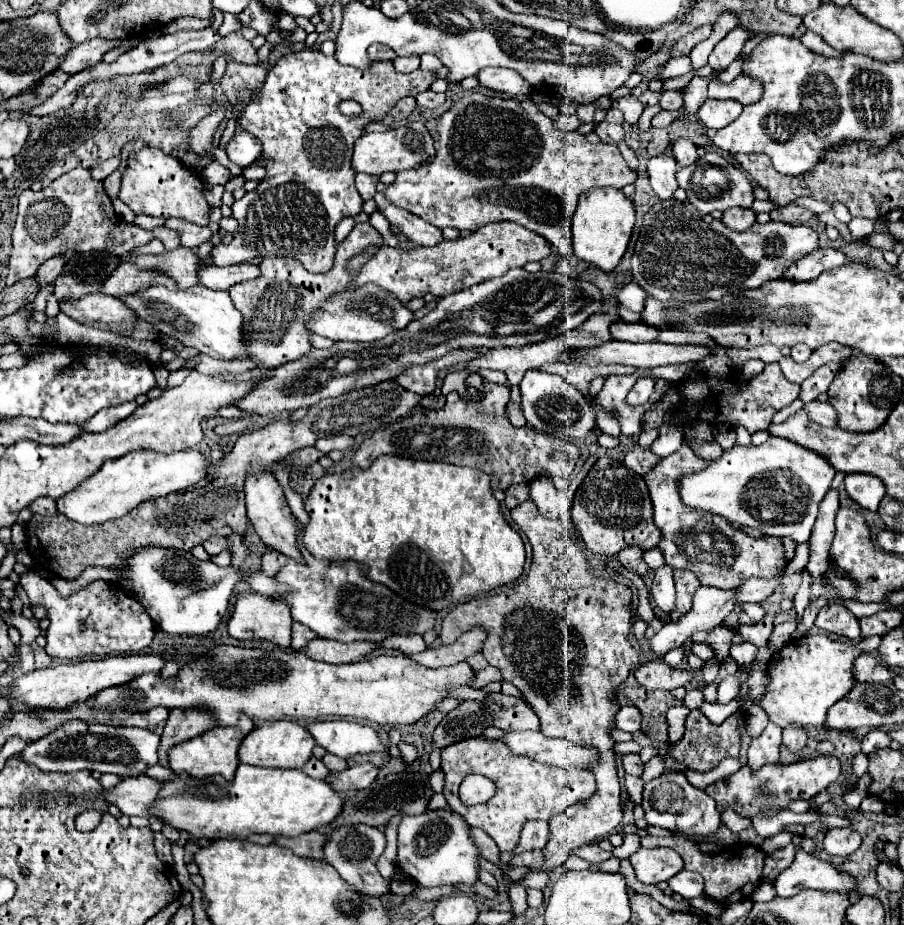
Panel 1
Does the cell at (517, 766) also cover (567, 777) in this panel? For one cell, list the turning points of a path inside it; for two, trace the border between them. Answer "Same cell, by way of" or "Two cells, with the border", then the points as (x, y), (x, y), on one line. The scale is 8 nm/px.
Same cell, by way of (529, 776)

